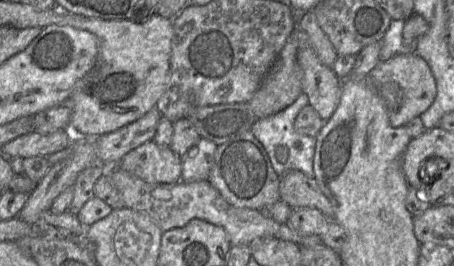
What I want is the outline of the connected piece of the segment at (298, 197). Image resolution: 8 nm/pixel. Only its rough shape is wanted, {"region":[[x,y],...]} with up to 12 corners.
{"region":[[299,170],[280,177],[281,200],[293,209],[316,208],[333,219],[317,181]]}

